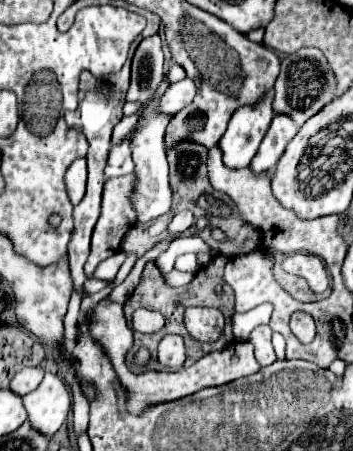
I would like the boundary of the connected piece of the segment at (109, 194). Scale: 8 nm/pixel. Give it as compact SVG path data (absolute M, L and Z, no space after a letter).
M134 175L116 177L104 183L102 213L92 233L88 263L84 265L86 275L92 275L100 261L112 257L112 253L120 249L120 239L136 223L128 197L132 191L132 177Z

